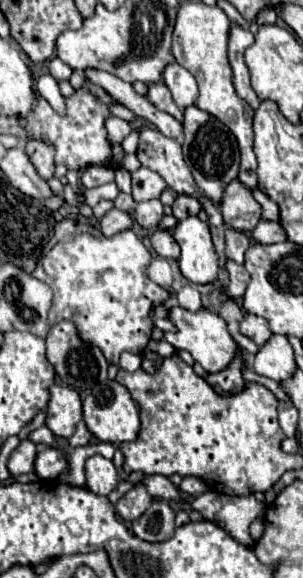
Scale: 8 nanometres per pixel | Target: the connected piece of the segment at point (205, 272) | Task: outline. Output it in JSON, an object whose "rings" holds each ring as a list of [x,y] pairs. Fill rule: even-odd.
{"rings":[[[189,216],[175,226],[173,238],[181,246],[181,274],[193,284],[215,282],[219,276],[219,260],[215,256],[209,226],[197,216]]]}

